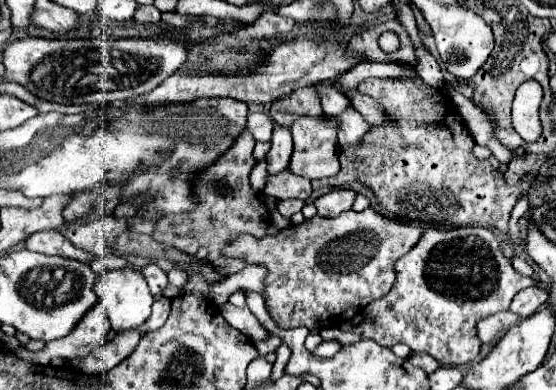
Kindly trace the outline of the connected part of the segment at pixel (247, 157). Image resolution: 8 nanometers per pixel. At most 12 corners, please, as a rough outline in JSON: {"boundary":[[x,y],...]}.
{"boundary":[[245,130],[197,178],[201,208],[161,218],[153,238],[235,274],[245,260],[223,250],[271,222],[249,172]]}

